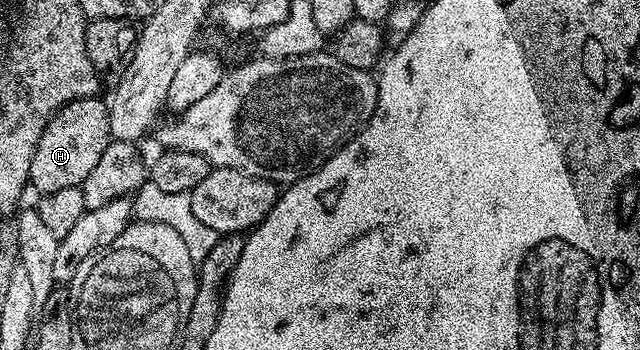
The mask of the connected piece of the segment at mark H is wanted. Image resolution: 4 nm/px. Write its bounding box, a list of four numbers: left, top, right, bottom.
[28,97,110,195]

